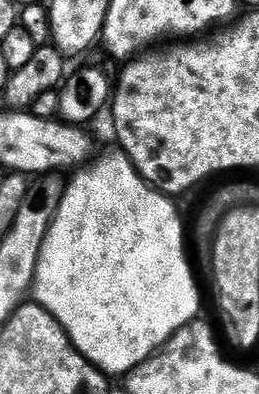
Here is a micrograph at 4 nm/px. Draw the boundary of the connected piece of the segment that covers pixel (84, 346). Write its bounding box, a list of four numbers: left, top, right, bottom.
[31,150,201,378]

